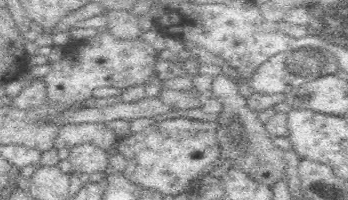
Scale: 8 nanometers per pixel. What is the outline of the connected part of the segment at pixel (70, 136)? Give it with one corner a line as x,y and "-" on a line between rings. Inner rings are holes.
105,123
66,124
63,125
55,137
54,148
61,150
61,154
71,150
77,144
89,143
97,148
109,151
115,144
116,134
109,130

